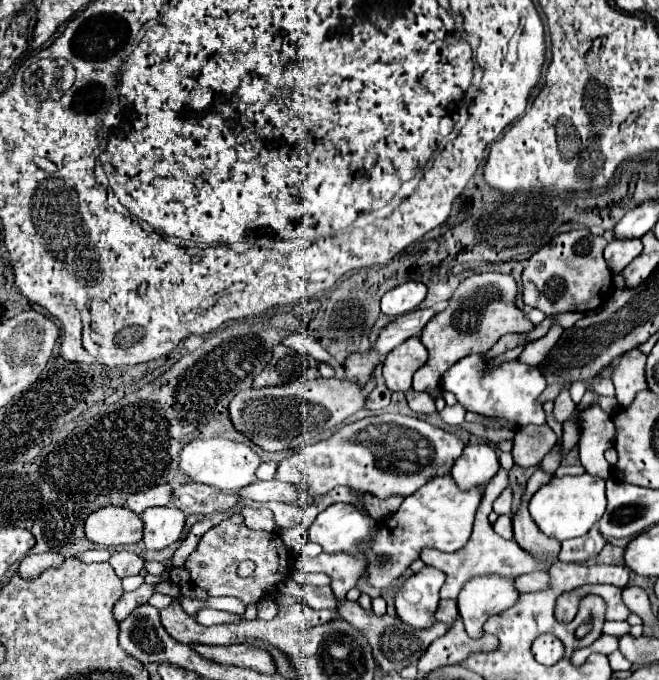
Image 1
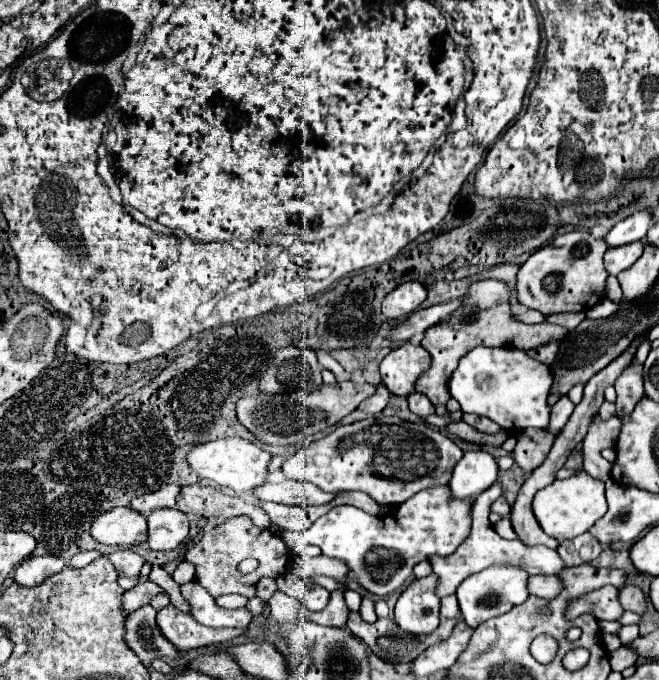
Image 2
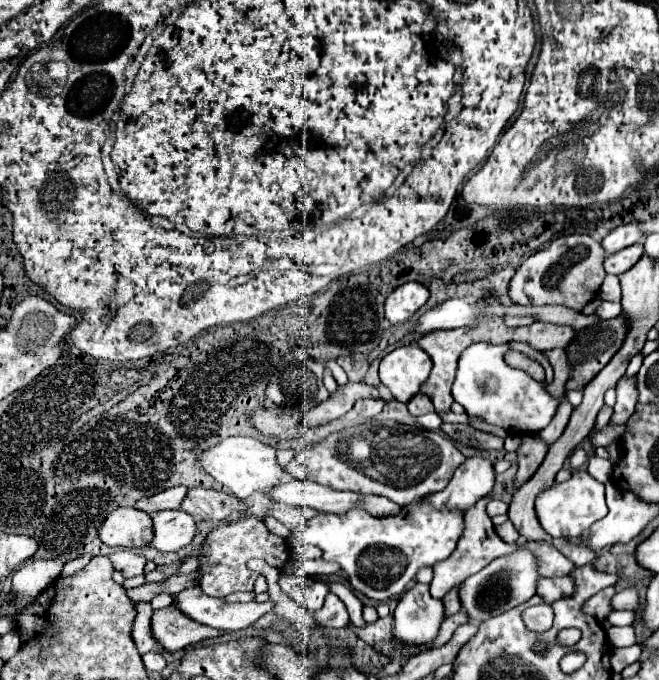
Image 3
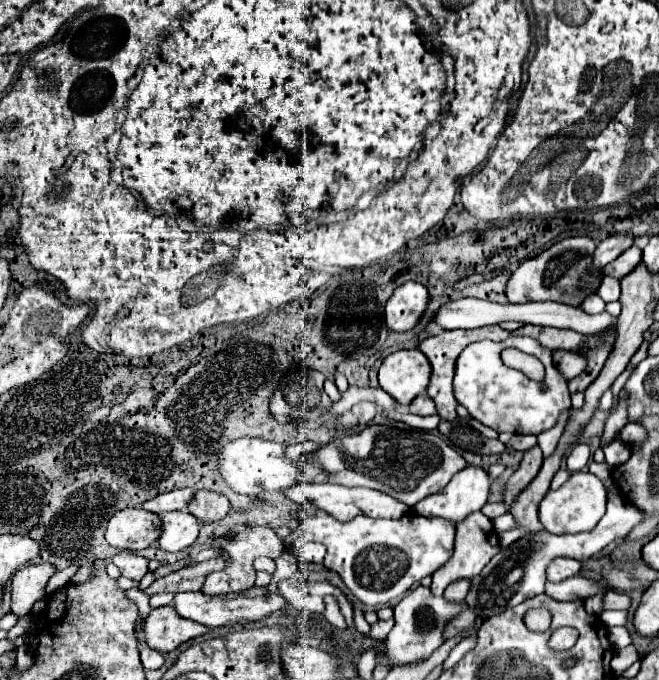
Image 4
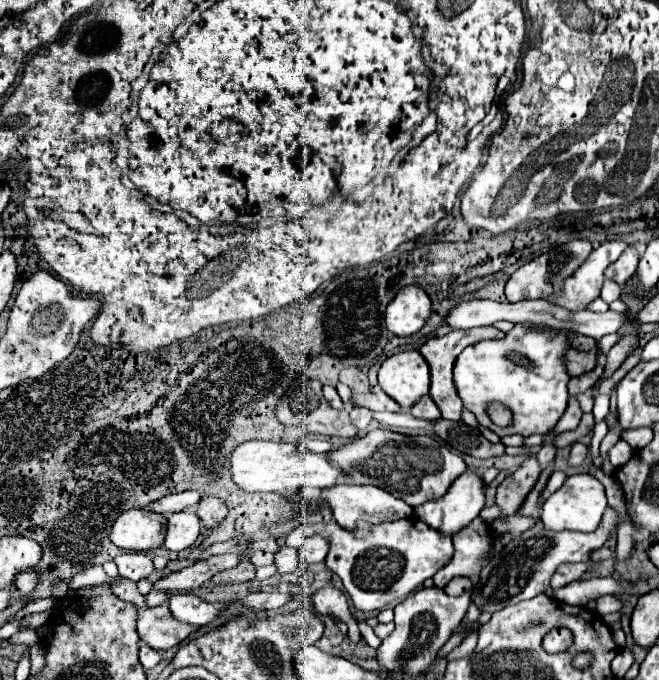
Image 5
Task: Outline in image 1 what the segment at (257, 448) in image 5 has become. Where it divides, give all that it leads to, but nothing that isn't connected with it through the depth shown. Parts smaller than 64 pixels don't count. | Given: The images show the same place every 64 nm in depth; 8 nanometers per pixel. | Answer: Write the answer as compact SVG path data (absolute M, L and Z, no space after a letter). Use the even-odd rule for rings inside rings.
M210 438L210 440L192 440L180 450L180 462L178 462L182 474L190 478L192 482L202 482L208 486L214 486L222 492L236 492L252 482L256 482L256 468L260 466L260 458L246 446L236 444L232 440L224 438Z

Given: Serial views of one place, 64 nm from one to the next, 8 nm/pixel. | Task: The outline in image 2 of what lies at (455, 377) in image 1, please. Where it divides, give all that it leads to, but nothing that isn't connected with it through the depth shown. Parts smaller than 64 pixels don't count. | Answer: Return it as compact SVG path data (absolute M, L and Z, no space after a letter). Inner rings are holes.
M474 348L468 352L448 380L450 396L458 400L462 412L474 412L516 434L524 428L548 428L550 406L546 402L552 376L546 364L526 356L518 348Z

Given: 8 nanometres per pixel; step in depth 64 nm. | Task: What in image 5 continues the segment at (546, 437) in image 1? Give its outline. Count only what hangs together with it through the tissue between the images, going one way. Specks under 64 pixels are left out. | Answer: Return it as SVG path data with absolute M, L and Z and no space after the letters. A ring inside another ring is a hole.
M530 454L524 464L510 474L500 486L498 486L498 494L496 494L496 506L500 508L500 516L510 516L510 514L518 514L520 504L524 502L526 494L534 488L538 476L540 476L540 464L538 458L534 454Z

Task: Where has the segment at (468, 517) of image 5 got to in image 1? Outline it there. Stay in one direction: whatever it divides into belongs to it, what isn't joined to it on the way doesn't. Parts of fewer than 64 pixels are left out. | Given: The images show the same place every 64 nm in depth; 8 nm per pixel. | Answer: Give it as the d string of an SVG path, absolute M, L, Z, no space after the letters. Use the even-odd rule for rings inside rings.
M486 442L468 444L462 456L452 466L452 476L460 484L460 488L484 486L498 472L498 456L494 448Z

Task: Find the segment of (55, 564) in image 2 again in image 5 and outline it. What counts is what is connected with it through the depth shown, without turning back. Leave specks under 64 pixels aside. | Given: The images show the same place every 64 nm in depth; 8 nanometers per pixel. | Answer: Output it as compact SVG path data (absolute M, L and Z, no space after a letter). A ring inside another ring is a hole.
M30 570L30 572L22 572L20 576L16 576L14 586L20 590L22 598L26 600L26 596L32 594L32 590L38 586L38 582L40 582L40 574L34 572L34 570Z

